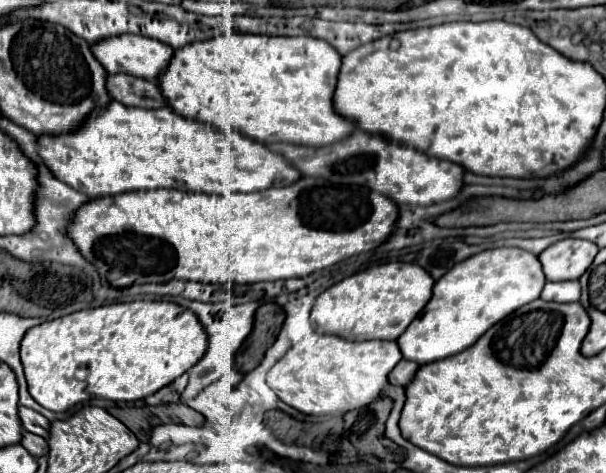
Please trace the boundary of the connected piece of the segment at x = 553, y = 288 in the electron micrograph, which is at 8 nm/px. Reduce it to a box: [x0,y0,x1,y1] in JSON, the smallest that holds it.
[542,280,580,302]

